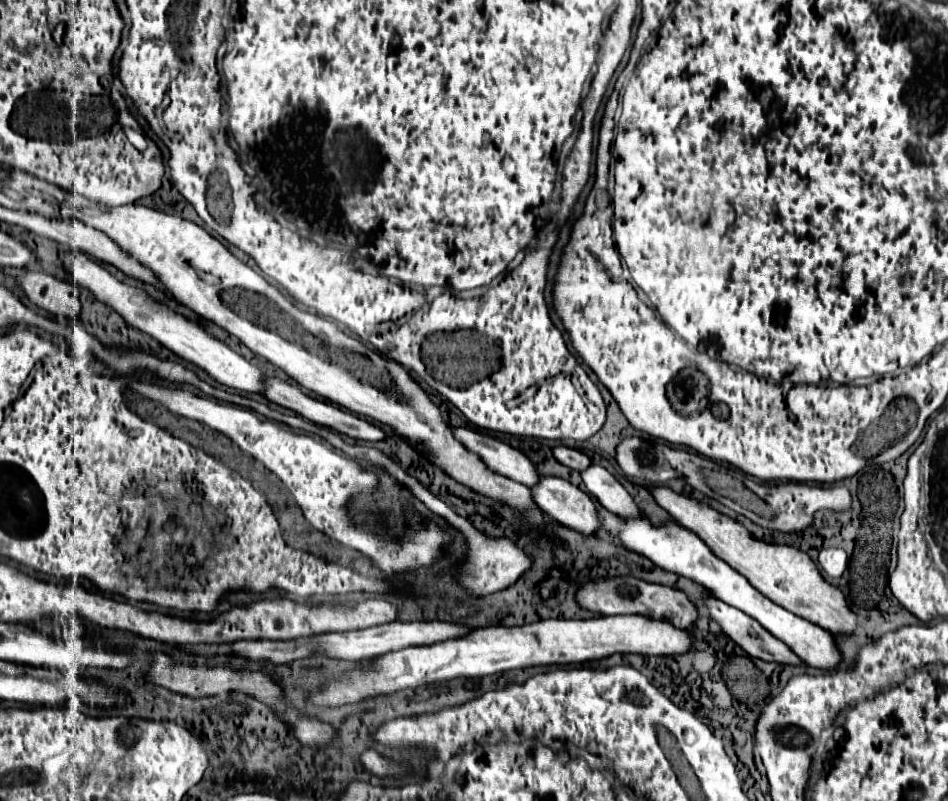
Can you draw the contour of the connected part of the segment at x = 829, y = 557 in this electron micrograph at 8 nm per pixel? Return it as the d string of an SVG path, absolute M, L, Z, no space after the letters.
M825 548L819 552L817 564L829 578L833 578L847 568L847 552L843 548Z

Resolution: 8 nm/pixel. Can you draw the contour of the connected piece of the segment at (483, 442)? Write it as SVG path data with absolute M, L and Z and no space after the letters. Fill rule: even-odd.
M459 426L453 428L453 438L461 442L461 446L465 446L471 454L477 454L481 462L489 466L489 470L495 470L505 478L511 478L525 486L533 486L539 480L535 466L529 462L525 454L487 434Z

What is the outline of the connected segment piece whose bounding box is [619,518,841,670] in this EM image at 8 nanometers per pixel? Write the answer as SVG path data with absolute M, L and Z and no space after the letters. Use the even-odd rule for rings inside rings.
M621 518L621 522L623 522L623 526L619 530L619 540L629 552L637 552L637 554L649 558L655 566L659 566L667 572L673 572L677 576L685 576L685 578L705 586L713 596L727 602L729 606L739 608L747 616L755 618L775 638L789 644L791 650L805 664L815 666L815 668L825 668L825 670L833 670L839 664L841 654L835 646L831 632L827 632L827 630L815 626L813 622L809 622L797 614L791 614L783 606L771 602L767 596L763 596L759 590L755 590L749 584L749 580L745 580L737 570L733 570L727 562L717 558L695 532L687 530L685 526L681 526L675 520L663 522L663 524L653 524L649 518Z

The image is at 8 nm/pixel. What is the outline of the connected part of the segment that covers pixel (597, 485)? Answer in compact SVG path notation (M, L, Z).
M591 464L589 468L581 470L581 480L591 496L599 500L603 508L617 516L639 516L639 508L635 506L631 494L603 468L597 464Z

